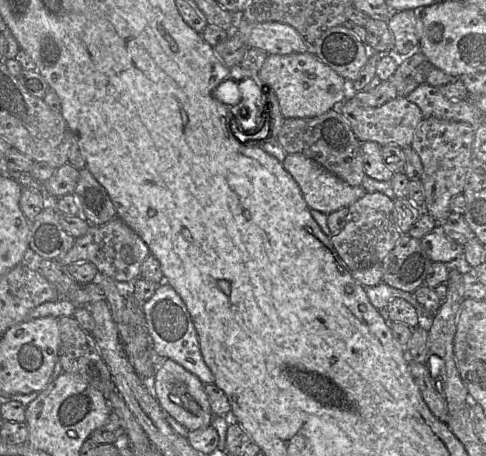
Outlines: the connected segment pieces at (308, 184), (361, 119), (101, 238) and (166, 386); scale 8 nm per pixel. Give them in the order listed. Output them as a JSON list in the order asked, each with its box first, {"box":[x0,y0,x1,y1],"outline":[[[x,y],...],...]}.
[{"box":[282,154,367,215],"outline":[[[288,154],[282,165],[300,187],[308,207],[326,215],[348,208],[367,193],[361,185],[348,185],[302,154]]]},{"box":[338,94,423,146],"outline":[[[349,94],[338,107],[343,117],[348,121],[357,139],[362,142],[375,142],[380,146],[410,146],[423,115],[420,108],[410,102],[407,97],[396,97],[380,107],[367,107]]]},{"box":[58,217,149,283],"outline":[[[114,217],[105,224],[90,226],[85,235],[75,239],[71,249],[58,262],[67,266],[76,261],[88,261],[96,266],[100,275],[132,283],[140,277],[141,265],[149,254],[149,248],[141,237],[119,217]]]},{"box":[144,359,214,431],"outline":[[[166,359],[154,376],[144,379],[144,385],[151,389],[163,411],[172,418],[175,418],[188,431],[194,431],[211,425],[214,415],[204,389],[204,384],[197,376],[177,362]]]}]

